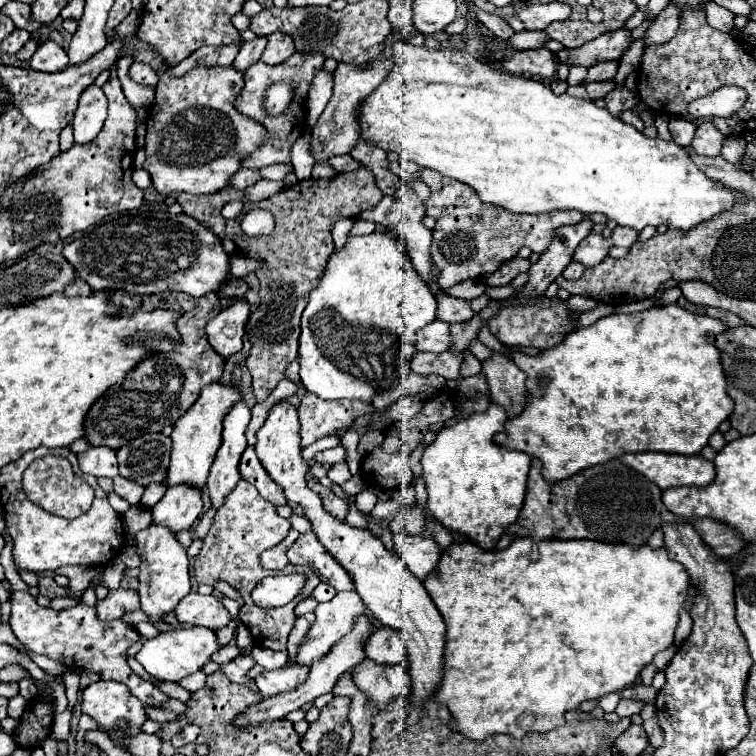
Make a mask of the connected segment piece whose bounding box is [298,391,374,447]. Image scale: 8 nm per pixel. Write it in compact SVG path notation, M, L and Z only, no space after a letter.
M306 391L298 407L300 425L302 425L300 447L312 445L322 437L334 435L338 429L350 427L358 415L372 413L372 411L374 407L362 401L348 401L348 399L324 401L314 393Z

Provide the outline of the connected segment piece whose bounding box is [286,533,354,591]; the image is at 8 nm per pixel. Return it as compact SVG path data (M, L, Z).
M314 533L300 535L298 541L294 541L286 551L286 557L292 565L308 565L320 577L320 581L332 585L336 591L354 591L348 571L342 569L342 565L324 549L324 545L318 545L318 537Z

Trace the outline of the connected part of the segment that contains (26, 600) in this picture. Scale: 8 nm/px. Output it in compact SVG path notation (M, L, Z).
M10 591L10 605L12 605L10 627L14 629L18 641L24 643L24 647L30 649L32 653L44 653L46 657L60 661L68 669L94 671L104 681L108 679L122 681L146 707L154 709L170 699L164 691L160 691L158 685L144 681L128 667L126 663L128 647L140 641L140 635L134 627L130 627L122 619L100 621L96 617L96 609L82 601L70 609L60 609L60 611L52 607L40 607L28 591Z

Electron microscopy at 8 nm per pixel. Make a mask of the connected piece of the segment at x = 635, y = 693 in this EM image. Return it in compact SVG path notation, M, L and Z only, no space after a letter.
M634 685L622 691L621 696L624 699L634 699L634 701L644 701L644 703L654 703L656 701L656 689L646 687L646 685Z

